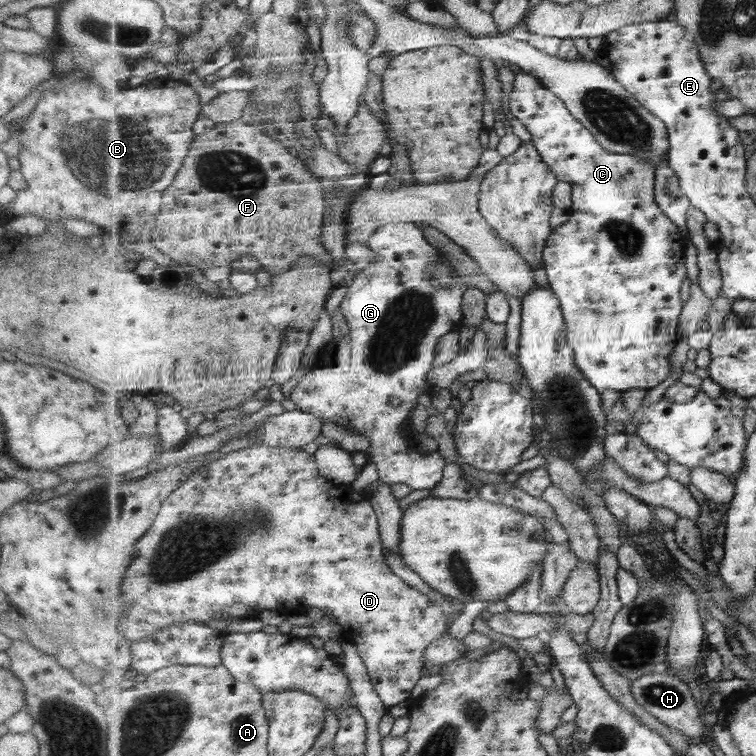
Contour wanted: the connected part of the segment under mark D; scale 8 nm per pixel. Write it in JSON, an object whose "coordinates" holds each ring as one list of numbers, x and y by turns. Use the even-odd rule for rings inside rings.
{"coordinates":[[252,446,245,447,244,449,239,449,237,451,232,451,230,453,225,454,221,459,217,459,216,461,210,462,207,466,203,466,203,468,199,468,195,474,193,474,192,478,189,481,186,481,177,491,174,491,169,499,162,505,160,514,157,516,157,519,154,521,153,527,149,529,149,532,139,540,137,544,137,558,133,560,133,566,129,568,129,572,125,574,125,579,123,579,123,586,121,586,121,594,123,594,123,608,121,608,121,620,117,622,117,620,110,620,110,624,120,625,120,630,127,636,129,641,137,642,145,639,145,637,149,637,151,635,155,635,155,633,168,628,169,626,177,626,179,624,184,624,185,622,194,622,206,624,209,619,214,618,222,618,225,621,235,621,235,620,251,620,251,619,259,619,259,614,263,612,263,610,271,610,277,611,279,614,287,616,289,614,301,614,301,612,305,612,305,608,319,608,324,612,324,615,333,616,339,624,344,629,344,635,346,640,354,640,355,644,357,644,359,654,362,656,364,663,368,666,367,670,373,679,373,685,375,685,375,689,383,699,383,704,387,706,387,708,391,708,393,705,402,704,403,700,407,700,410,698,411,690,419,684,419,680,421,680,421,676,423,675,423,668,425,668,425,650,435,642,435,640,441,638,443,634,447,633,449,622,447,622,447,617,444,614,443,606,439,604,439,602,433,602,430,600,430,596,427,594,423,594,423,592,419,592,419,590,415,589,408,582,405,582,403,578,397,576,396,573,393,572,393,569,389,567,388,560,386,560,386,549,384,548,384,542,382,541,381,531,380,531,380,518,376,513,376,508,374,508,373,502,371,498,366,497,362,492,352,490,352,487,347,484,337,485,332,481,329,481,327,478,320,476,320,472,318,469,318,464,315,458,315,455,308,454,303,451,303,449,297,448,275,448,275,446]]}

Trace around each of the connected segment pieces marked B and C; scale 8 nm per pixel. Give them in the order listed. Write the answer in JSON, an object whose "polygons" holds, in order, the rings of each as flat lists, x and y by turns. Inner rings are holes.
{"polygons":[[[169,76,155,78,150,81,139,79,137,84,129,86,126,90,119,91,105,91,99,85,85,84,81,81,60,88,57,87,56,83,53,86,53,88,47,88,41,93,35,107,25,118,25,123,15,127,13,138,17,137,20,143,20,150,16,158,19,161,19,171,21,171,27,183,27,188,15,192,16,196,9,202,6,210,14,214,15,217,32,214,37,218,45,219,47,222,59,220,61,217,75,217,96,224,104,231,121,231,134,248,147,245,141,244,141,242,151,242,151,238,153,238,153,227,157,223,155,221,156,217,162,211,164,192,173,184,179,170,181,170,181,166,183,166,185,156,189,155,196,140,196,135,193,134,193,124,195,124,195,120,199,120,203,115,197,90,193,86,183,84,180,80,174,80]],[[523,72,516,74,513,82,513,89,509,94,510,113,517,118,531,134,531,141,537,148,537,151,543,157,545,163,553,169,560,182,568,182,573,186,573,206,569,208,567,222,556,227,553,234,548,238,547,246,544,250,544,264,546,275,550,288,560,298,561,308,563,308,566,324,568,325,568,343,574,348,575,362,581,369,581,373,589,379,589,383,601,393,603,390,617,390,618,392,627,392,627,390,651,389,659,386,671,372,671,354,679,341,679,320,683,312,683,300,681,300,681,286,688,277,688,267,686,264,686,247,689,239,683,235,679,226,667,216,657,204,655,199,655,165,645,161,641,157,624,155,621,153,609,152,597,141,597,138,581,124,577,117,567,108,564,100,558,97,553,91,542,83,539,77]]]}

